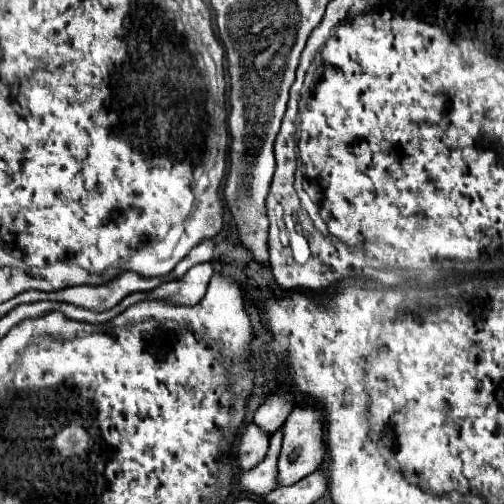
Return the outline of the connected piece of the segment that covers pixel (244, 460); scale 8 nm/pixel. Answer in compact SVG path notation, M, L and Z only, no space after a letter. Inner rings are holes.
M250 423L244 429L244 433L238 437L238 465L244 471L256 467L268 451L268 441L270 441L270 435L264 435L260 427Z

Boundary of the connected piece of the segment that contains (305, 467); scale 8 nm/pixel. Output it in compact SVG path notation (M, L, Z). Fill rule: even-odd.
M296 405L284 423L284 441L278 459L278 483L294 485L302 477L314 473L326 457L324 447L324 421L322 413L312 405Z

